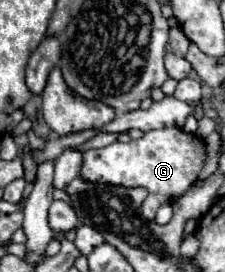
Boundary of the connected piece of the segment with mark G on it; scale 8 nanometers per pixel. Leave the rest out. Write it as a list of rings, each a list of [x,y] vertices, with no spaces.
[[[178,126],[148,130],[138,140],[130,140],[128,144],[114,142],[100,150],[88,150],[82,156],[82,178],[90,182],[108,182],[120,186],[146,186],[148,198],[142,204],[142,214],[148,220],[154,220],[156,210],[166,204],[174,202],[188,190],[206,162],[206,148],[202,138],[196,134],[188,134]]]

